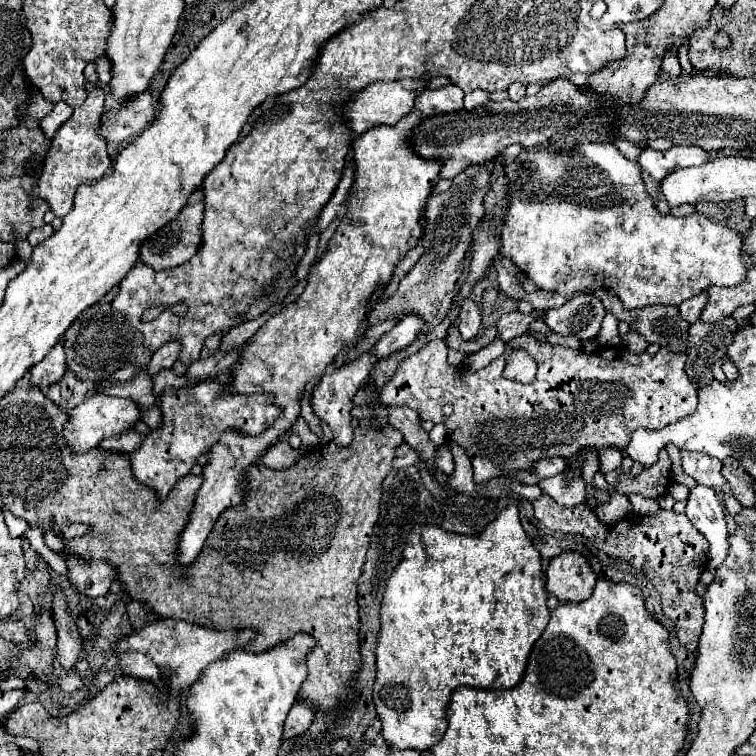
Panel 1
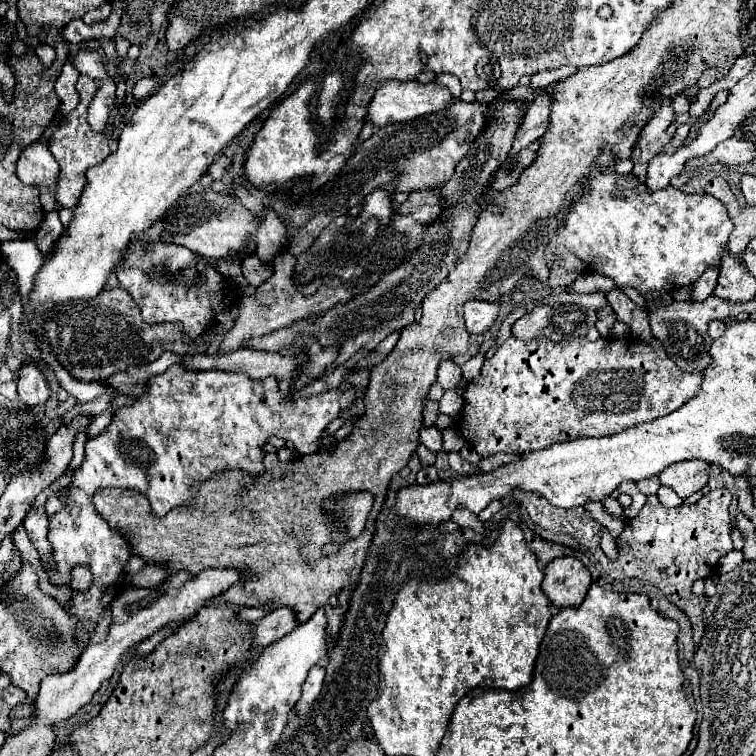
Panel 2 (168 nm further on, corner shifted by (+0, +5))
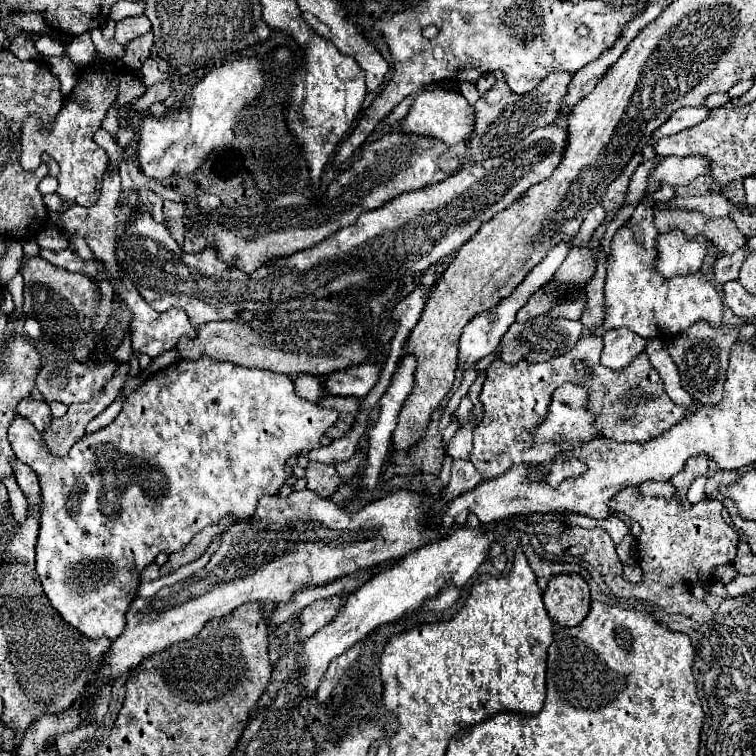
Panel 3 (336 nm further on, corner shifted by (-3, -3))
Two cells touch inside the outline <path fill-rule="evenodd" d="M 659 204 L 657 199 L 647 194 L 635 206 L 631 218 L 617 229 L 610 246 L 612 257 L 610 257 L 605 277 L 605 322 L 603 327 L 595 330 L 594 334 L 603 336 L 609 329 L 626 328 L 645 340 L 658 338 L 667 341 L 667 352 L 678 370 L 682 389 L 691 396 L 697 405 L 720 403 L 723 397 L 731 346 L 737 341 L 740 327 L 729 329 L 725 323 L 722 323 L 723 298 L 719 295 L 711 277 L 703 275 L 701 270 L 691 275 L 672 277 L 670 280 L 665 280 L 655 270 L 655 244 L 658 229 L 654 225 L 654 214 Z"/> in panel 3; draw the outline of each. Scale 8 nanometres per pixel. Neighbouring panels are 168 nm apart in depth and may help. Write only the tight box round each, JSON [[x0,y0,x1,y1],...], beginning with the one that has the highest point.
[[595,194,723,341],[667,320,739,405]]

